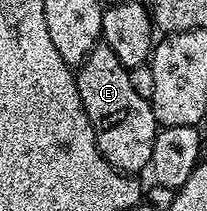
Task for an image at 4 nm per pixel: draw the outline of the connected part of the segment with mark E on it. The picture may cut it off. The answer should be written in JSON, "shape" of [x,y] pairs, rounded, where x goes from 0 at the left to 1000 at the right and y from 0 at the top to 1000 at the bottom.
{"shape":[[[473,204],[396,308],[367,313],[362,379],[493,754],[570,820],[609,829],[676,825],[676,801],[715,806],[768,597],[725,469],[652,431],[628,327],[575,299],[536,223]]]}

